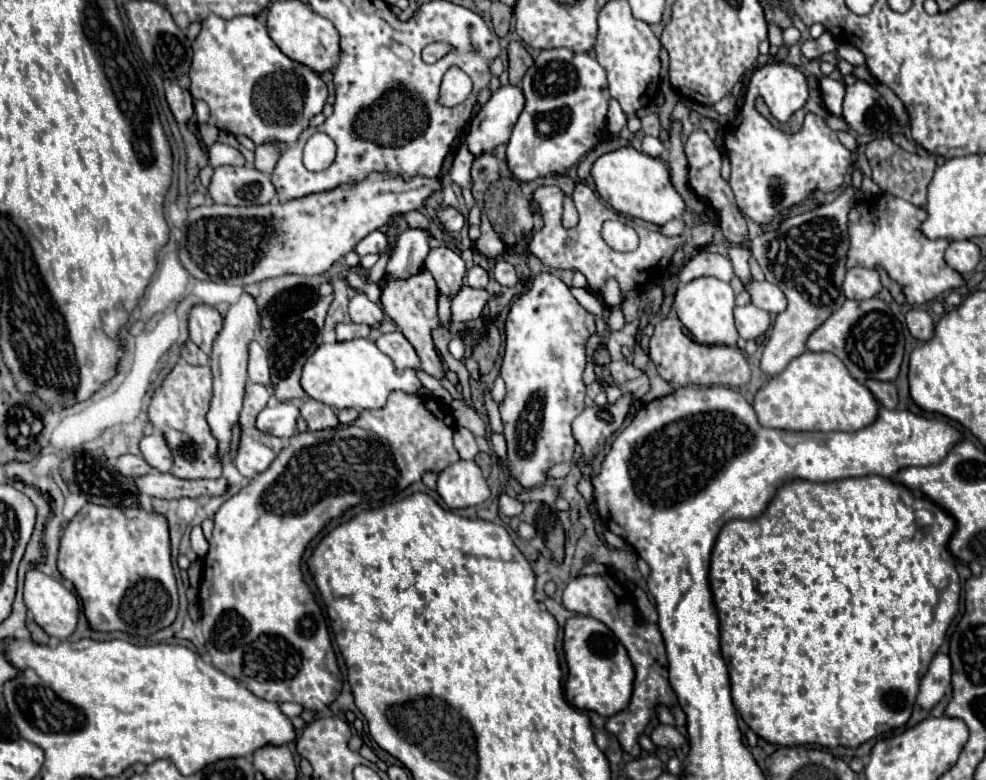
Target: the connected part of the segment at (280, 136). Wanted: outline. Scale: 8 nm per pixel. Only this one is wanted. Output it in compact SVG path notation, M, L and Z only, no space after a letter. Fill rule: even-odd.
M209 15L203 23L199 37L193 41L193 61L189 69L191 77L191 95L195 99L203 99L209 109L213 123L221 131L229 131L233 135L247 135L255 145L265 141L283 141L295 143L303 129L307 129L309 119L323 111L329 91L319 73L311 71L307 65L289 59L267 35L267 29L255 17L243 15L235 19L221 19L217 15Z

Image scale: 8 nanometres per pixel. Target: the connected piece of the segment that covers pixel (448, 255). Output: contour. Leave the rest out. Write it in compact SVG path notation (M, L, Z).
M435 247L429 251L425 259L425 269L429 269L437 281L437 287L443 295L453 299L457 291L463 287L463 279L467 275L465 261L461 255L449 247Z

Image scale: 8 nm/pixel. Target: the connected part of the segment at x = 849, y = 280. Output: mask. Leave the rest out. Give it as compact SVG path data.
M853 267L847 271L843 279L843 293L847 299L863 301L875 297L883 285L879 281L879 273L873 269L863 269L863 267Z

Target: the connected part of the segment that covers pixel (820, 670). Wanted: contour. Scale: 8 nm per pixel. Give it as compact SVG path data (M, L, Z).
M879 475L839 479L831 483L793 479L777 489L761 517L737 519L723 525L713 547L709 579L719 613L721 655L729 669L733 703L737 705L743 721L765 741L785 747L805 743L819 743L823 747L859 747L889 729L905 725L919 693L919 681L943 645L947 629L959 611L961 583L955 569L955 557L947 547L953 531L955 519L951 519L947 511L939 505L933 507L927 499L913 497L907 487Z

